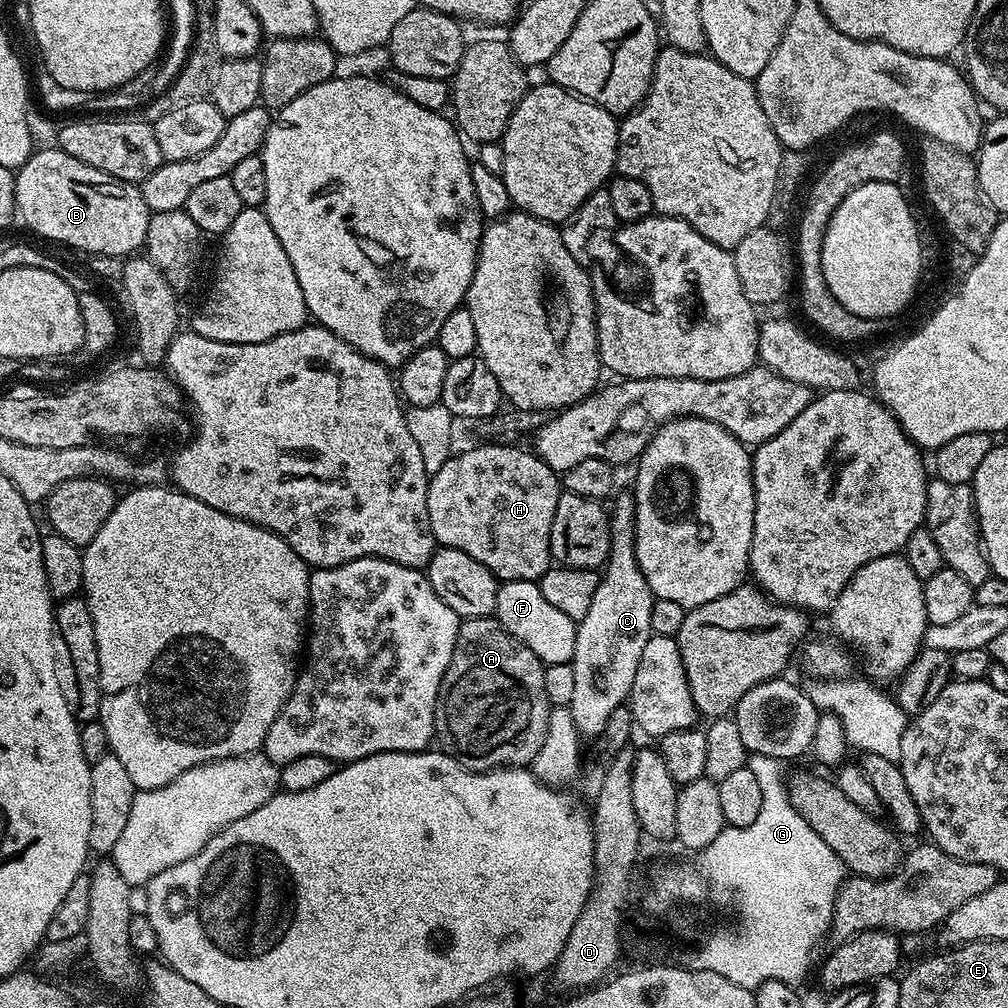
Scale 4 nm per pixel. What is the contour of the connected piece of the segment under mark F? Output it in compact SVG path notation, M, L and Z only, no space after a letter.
M506 580L498 590L496 599L496 621L518 642L530 646L544 664L567 664L574 654L577 621L571 620L562 610L546 602L539 583L534 580Z

